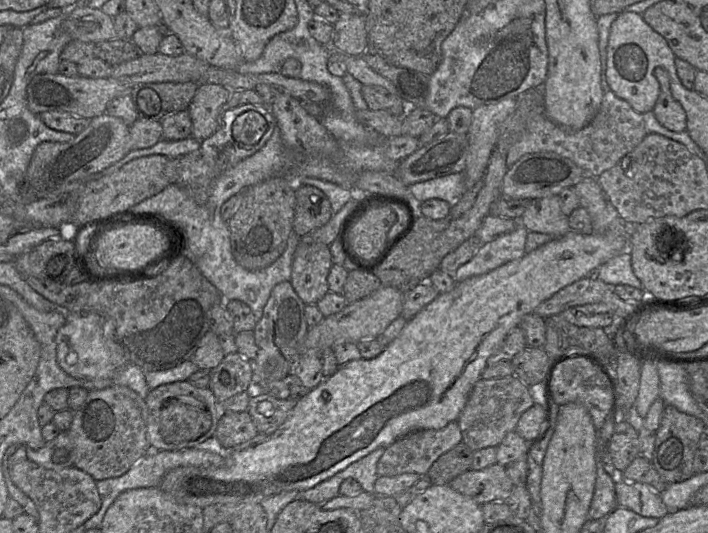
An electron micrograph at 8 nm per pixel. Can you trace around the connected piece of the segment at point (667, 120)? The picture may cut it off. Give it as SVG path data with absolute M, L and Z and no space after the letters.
M670 84L660 87L660 94L653 108L657 121L668 130L686 130L686 113L682 105L673 98Z

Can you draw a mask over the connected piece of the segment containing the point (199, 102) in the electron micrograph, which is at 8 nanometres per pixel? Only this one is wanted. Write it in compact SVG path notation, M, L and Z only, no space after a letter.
M199 84L188 112L192 120L192 137L200 142L211 137L219 128L222 107L232 90L218 84Z

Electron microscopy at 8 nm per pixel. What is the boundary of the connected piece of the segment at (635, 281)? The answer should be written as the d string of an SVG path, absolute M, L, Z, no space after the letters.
M629 248L602 264L592 275L611 287L624 284L643 289L641 281L633 272Z

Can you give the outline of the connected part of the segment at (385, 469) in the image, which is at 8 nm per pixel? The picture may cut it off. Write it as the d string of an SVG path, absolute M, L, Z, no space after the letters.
M452 421L442 429L426 429L410 433L388 446L377 464L378 476L418 474L425 477L433 463L444 453L462 442L458 421Z

